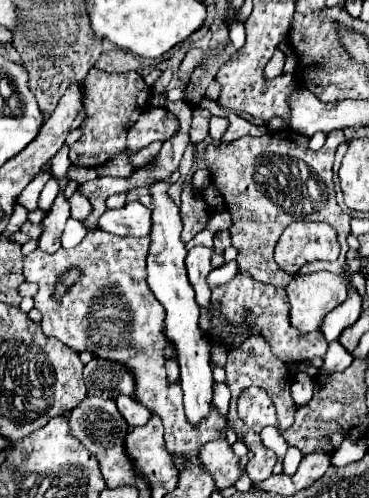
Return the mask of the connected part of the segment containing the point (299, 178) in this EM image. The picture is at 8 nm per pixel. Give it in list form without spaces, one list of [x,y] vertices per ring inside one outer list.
[[[283,129],[283,131],[267,133],[263,137],[241,137],[241,139],[231,141],[231,143],[221,143],[221,145],[209,143],[205,147],[201,157],[207,163],[209,177],[215,183],[215,189],[219,191],[219,195],[223,197],[227,211],[231,215],[231,221],[233,221],[233,225],[229,227],[229,235],[231,235],[233,247],[239,251],[239,255],[235,259],[239,271],[249,273],[253,279],[257,279],[261,283],[287,287],[289,281],[293,279],[293,275],[281,271],[277,267],[277,263],[273,261],[273,249],[279,241],[279,233],[293,221],[323,221],[323,223],[329,223],[337,231],[341,255],[335,263],[335,271],[337,271],[337,275],[341,275],[341,267],[345,263],[345,253],[349,249],[347,243],[345,243],[345,237],[349,233],[349,219],[351,217],[335,201],[333,157],[335,157],[335,149],[343,141],[345,141],[343,131],[333,131],[333,133],[327,135],[327,141],[319,151],[311,151],[309,149],[309,137],[295,133],[293,129]]]

